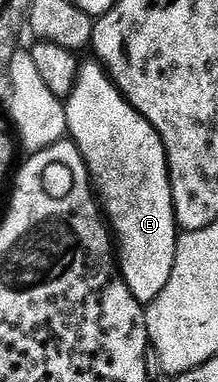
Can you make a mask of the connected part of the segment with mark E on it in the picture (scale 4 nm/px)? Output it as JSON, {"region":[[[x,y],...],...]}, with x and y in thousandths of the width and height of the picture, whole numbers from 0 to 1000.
{"region":[[[385,160],[367,170],[344,228],[298,259],[307,351],[399,424],[417,484],[537,636],[546,712],[592,764],[610,764],[628,788],[670,796],[739,775],[757,743],[775,743],[775,723],[803,688],[812,584],[784,510],[784,463],[766,448],[766,390],[748,382],[739,356],[596,277],[560,241],[537,233],[509,196],[450,160],[413,160]]]}

